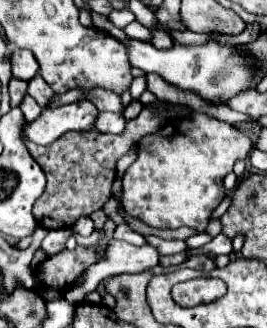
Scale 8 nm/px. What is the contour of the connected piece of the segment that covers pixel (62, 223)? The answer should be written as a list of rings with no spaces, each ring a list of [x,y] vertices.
[[[144,107],[136,119],[126,121],[126,131],[120,135],[110,135],[100,131],[92,131],[92,133],[68,131],[46,147],[26,139],[24,143],[30,155],[36,159],[36,163],[42,167],[42,171],[48,177],[44,195],[34,203],[34,217],[38,225],[44,229],[72,227],[80,217],[100,211],[112,195],[110,185],[116,175],[116,161],[128,151],[132,141],[138,141],[140,137],[162,129],[166,117],[160,115],[162,113]]]

